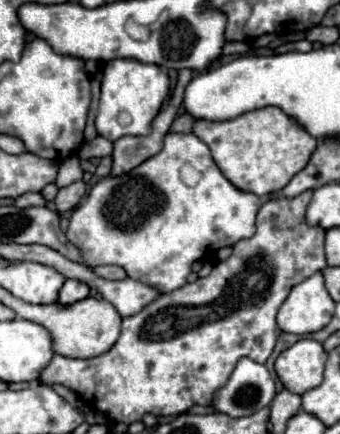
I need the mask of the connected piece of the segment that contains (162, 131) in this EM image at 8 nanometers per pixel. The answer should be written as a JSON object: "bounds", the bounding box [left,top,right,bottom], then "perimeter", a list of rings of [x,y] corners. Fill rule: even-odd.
{"bounds":[112,69,192,177],"perimeter":[[[182,69],[178,75],[178,87],[170,97],[170,103],[166,107],[166,111],[160,111],[158,119],[152,125],[152,133],[146,137],[120,137],[118,141],[114,141],[114,153],[112,153],[112,177],[124,175],[132,169],[136,169],[140,163],[144,163],[146,159],[154,157],[162,145],[164,145],[164,135],[168,133],[172,121],[178,115],[178,109],[182,105],[182,93],[184,87],[190,83],[192,79],[192,71],[190,69]]]}

